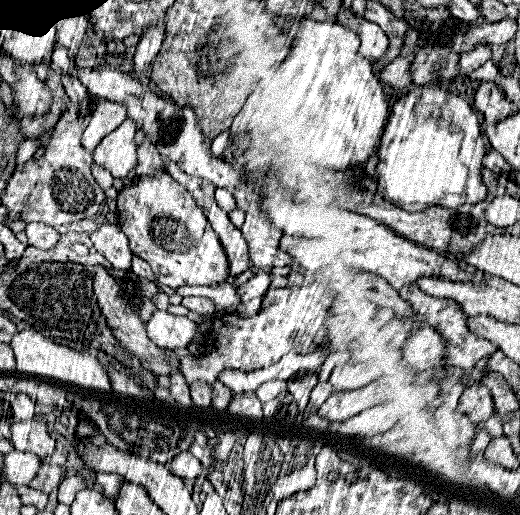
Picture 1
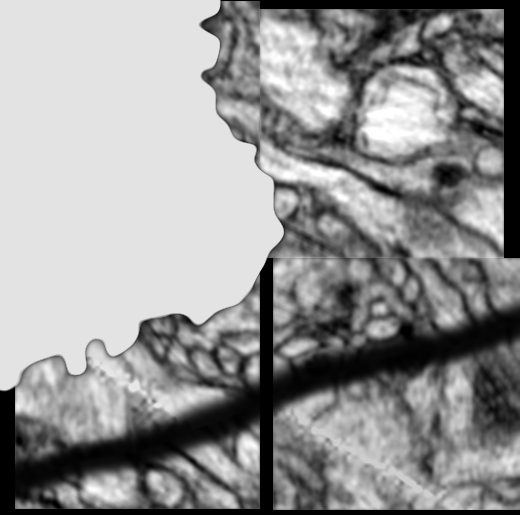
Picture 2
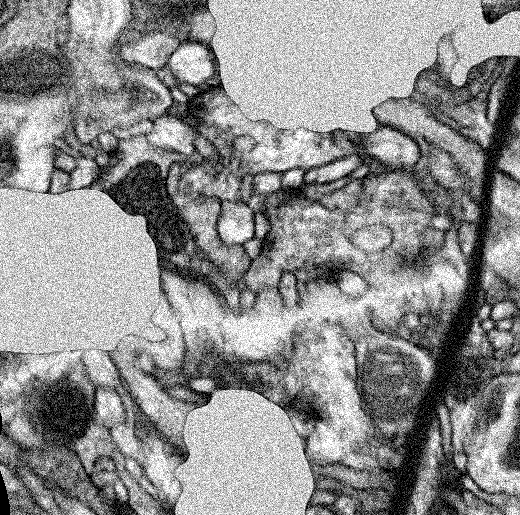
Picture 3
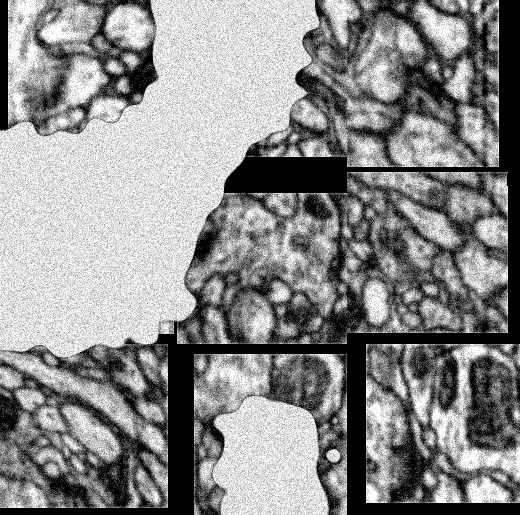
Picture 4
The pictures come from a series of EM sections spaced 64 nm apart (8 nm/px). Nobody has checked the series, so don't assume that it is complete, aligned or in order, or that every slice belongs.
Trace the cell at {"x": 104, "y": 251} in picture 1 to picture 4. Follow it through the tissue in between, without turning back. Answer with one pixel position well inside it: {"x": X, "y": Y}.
{"x": 110, "y": 117}

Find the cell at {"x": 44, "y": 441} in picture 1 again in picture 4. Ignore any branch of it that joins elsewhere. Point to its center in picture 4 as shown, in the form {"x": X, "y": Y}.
{"x": 7, "y": 377}

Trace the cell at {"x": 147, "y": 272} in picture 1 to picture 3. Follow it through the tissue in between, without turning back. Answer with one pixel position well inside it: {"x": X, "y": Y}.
{"x": 204, "y": 146}

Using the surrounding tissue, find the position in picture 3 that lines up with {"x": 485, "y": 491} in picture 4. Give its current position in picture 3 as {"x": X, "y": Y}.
{"x": 512, "y": 511}

